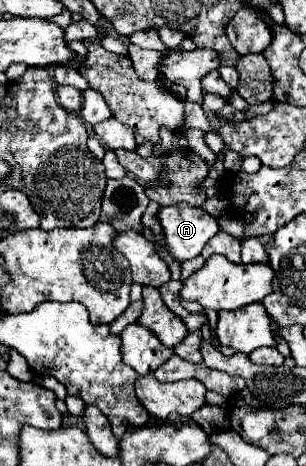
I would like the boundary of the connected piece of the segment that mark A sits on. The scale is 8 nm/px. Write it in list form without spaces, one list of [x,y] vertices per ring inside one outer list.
[[[188,204],[160,208],[156,218],[166,238],[166,250],[180,262],[196,258],[204,244],[218,232],[216,218]]]

